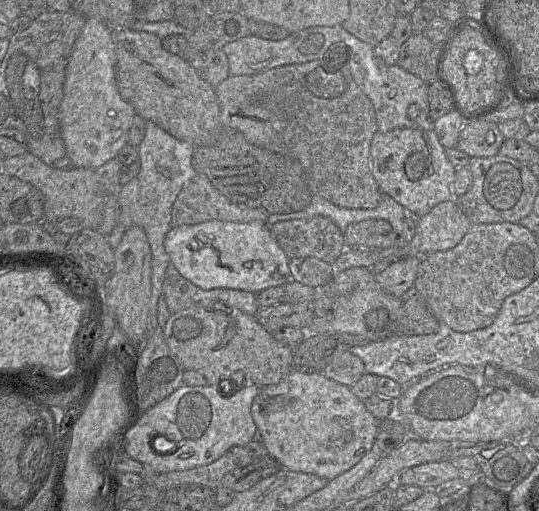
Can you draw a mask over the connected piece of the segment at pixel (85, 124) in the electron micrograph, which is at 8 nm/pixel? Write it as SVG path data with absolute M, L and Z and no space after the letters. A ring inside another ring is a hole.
M96 18L87 19L68 58L64 94L58 112L66 156L75 167L96 170L114 159L128 144L128 132L136 111L119 94L115 65L113 31Z

